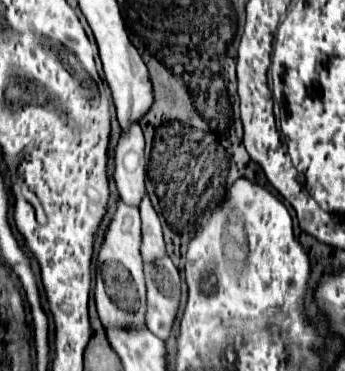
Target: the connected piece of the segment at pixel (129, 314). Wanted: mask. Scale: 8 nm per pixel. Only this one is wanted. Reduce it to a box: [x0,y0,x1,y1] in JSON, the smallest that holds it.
[94,200,146,330]

